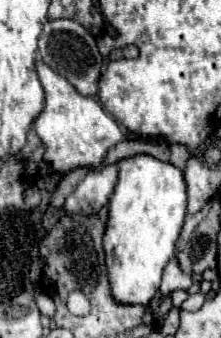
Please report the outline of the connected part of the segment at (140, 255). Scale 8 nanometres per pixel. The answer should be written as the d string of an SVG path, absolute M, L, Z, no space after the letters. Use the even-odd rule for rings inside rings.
M150 156L118 162L118 184L108 202L104 232L110 294L118 304L148 306L156 296L166 264L176 256L176 240L186 216L186 184L182 170Z

